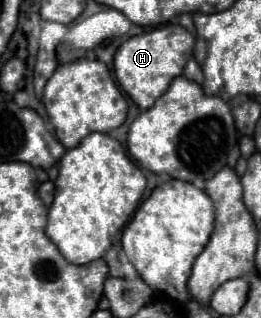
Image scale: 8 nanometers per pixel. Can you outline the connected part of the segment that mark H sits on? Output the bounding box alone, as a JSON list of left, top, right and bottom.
[115,24,195,110]

